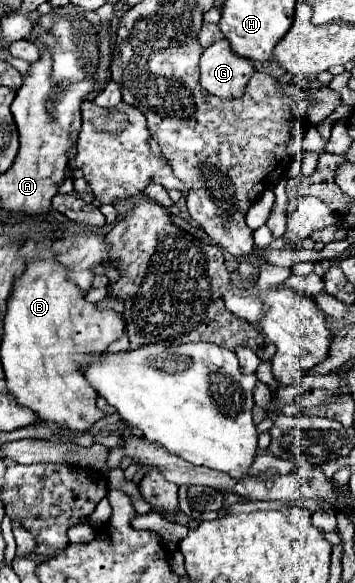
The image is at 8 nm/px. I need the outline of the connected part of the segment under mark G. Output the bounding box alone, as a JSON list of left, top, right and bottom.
[200,40,254,98]

